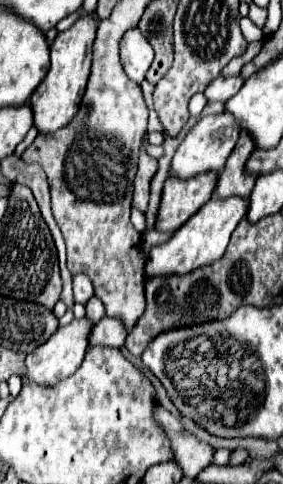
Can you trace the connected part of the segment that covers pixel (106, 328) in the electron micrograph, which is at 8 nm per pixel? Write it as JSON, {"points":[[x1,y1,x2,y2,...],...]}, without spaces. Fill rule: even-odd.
{"points":[[102,319,98,325,92,327,88,335,88,349,96,345,112,345,120,347,120,337,126,337,126,329,118,319]]}

